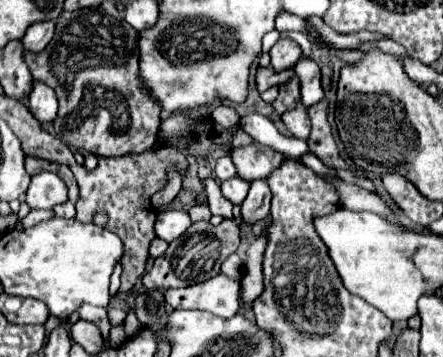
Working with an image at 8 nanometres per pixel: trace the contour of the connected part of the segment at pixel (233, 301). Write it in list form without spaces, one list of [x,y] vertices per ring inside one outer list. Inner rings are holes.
[[[217,274],[211,280],[165,292],[165,302],[175,310],[205,310],[219,318],[233,318],[239,312],[239,280]]]

